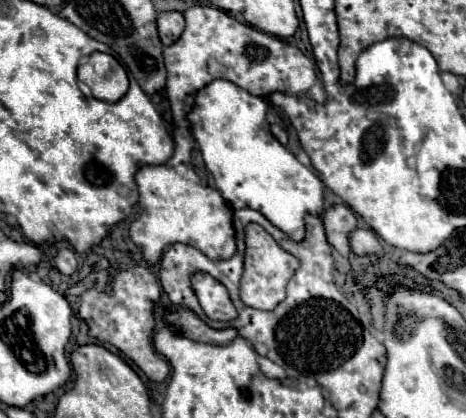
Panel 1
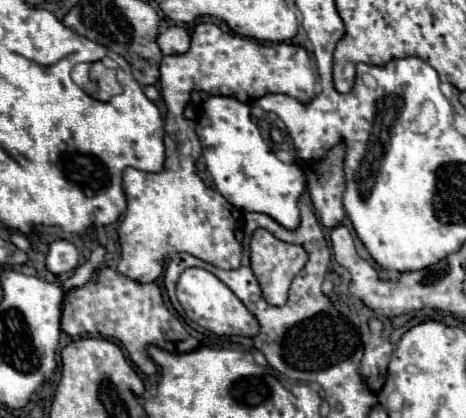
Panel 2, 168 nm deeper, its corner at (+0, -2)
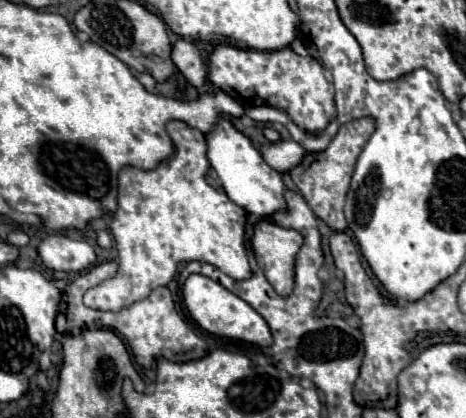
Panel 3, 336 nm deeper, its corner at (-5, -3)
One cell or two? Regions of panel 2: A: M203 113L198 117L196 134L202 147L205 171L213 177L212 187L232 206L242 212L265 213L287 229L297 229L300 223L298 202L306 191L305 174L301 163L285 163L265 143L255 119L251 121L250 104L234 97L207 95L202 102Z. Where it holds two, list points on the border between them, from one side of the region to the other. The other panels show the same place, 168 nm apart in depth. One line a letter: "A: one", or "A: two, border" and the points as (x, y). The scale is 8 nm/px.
A: one

